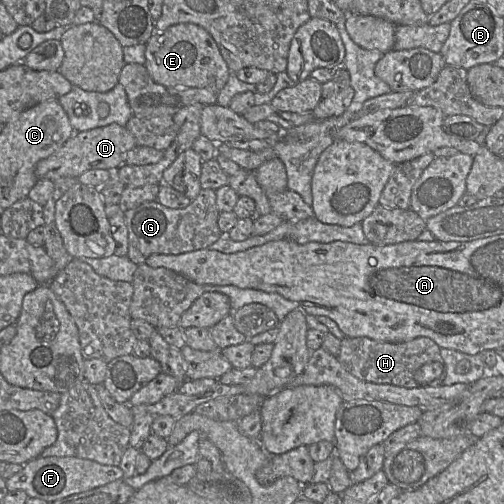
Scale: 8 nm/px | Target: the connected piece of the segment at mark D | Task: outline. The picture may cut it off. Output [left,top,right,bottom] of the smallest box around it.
[35,123,136,180]

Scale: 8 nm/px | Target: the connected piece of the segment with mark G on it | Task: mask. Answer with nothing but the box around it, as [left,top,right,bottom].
[125,189,222,265]

